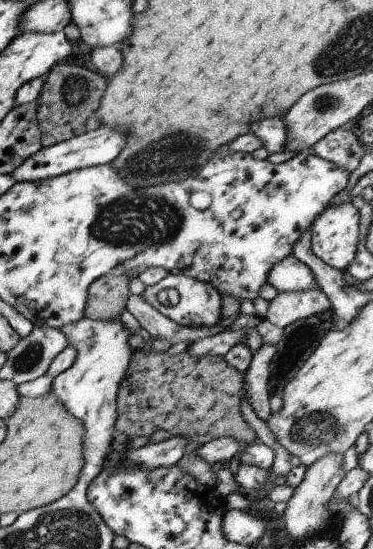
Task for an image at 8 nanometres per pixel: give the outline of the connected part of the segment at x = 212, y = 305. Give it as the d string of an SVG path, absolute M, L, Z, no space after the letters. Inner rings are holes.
M168 274L161 282L155 286L146 286L142 297L153 307L155 310L161 312L167 318L173 320L177 324L186 327L210 327L215 326L219 322L221 299L220 294L209 283L185 276L185 274ZM165 289L175 289L179 294L179 302L174 307L165 307L158 300L158 293Z

